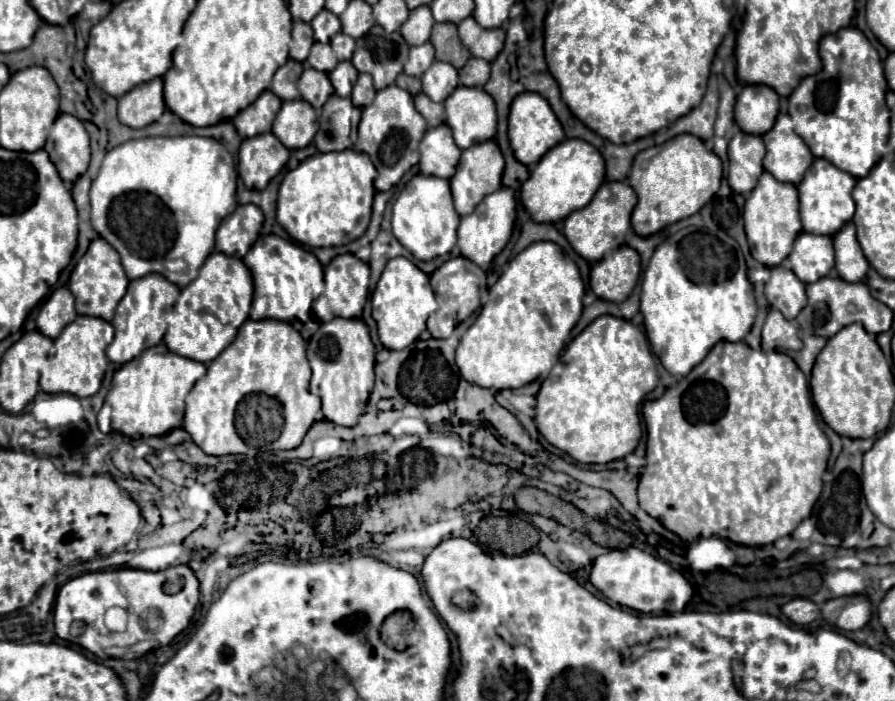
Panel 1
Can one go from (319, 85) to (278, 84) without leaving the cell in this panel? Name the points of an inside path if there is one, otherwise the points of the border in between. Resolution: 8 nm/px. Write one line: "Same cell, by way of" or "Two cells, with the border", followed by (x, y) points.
Two cells, with the border (301, 99), (301, 94), (298, 90), (297, 83), (300, 79), (300, 76), (302, 75), (304, 64)

